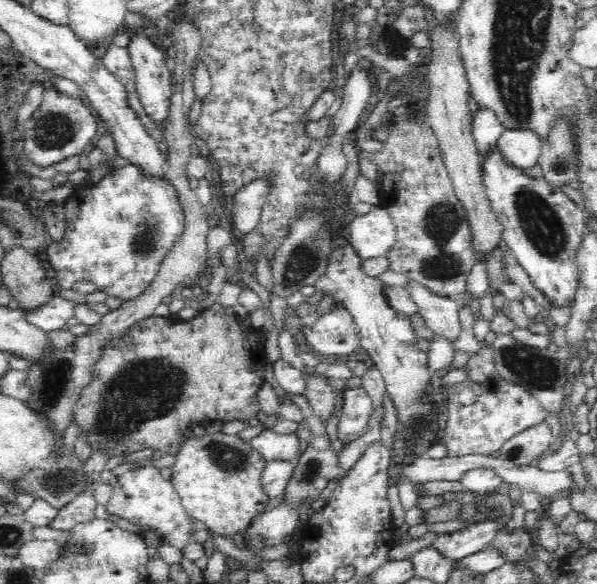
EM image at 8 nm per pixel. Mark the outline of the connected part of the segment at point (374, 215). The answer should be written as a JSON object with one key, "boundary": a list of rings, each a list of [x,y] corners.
{"boundary":[[[379,205],[368,213],[356,215],[347,230],[348,245],[361,261],[385,256],[395,242],[395,226],[387,210]]]}

